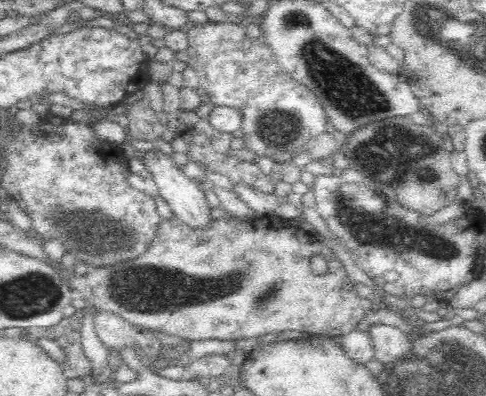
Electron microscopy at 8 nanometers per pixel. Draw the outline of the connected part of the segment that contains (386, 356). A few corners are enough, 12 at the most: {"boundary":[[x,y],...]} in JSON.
{"boundary":[[372,324],[374,360],[394,364],[411,348],[400,328]]}

